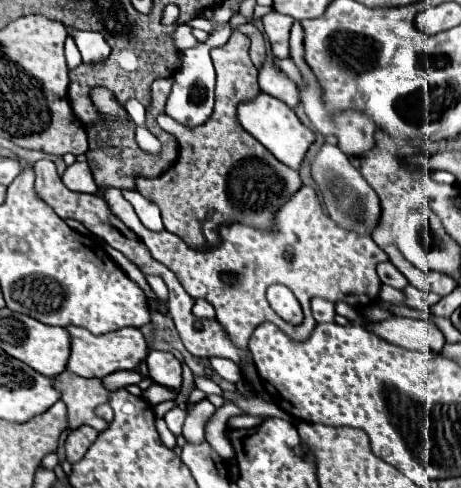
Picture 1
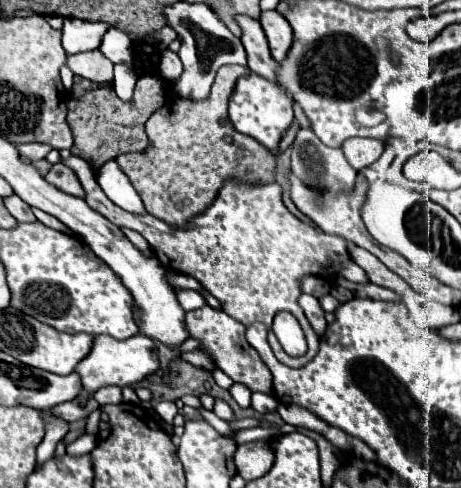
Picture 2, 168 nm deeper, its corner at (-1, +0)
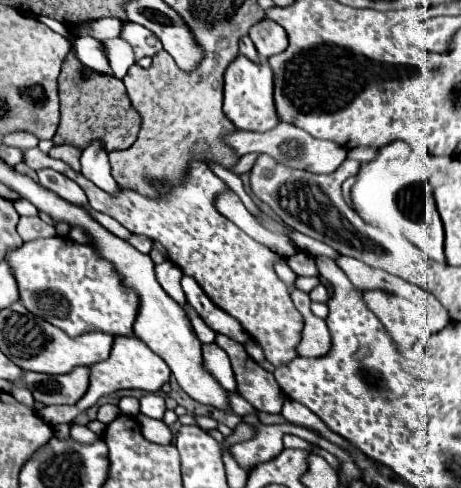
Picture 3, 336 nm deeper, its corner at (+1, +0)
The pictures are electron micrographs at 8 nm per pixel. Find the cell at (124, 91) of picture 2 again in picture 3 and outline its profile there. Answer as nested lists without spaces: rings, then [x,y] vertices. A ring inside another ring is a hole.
[[[114,37],[114,39],[106,39],[104,43],[104,49],[106,49],[106,57],[108,57],[108,63],[112,67],[112,71],[116,73],[116,77],[124,77],[126,71],[134,65],[134,51],[132,51],[132,45],[128,41],[122,41],[120,37]]]

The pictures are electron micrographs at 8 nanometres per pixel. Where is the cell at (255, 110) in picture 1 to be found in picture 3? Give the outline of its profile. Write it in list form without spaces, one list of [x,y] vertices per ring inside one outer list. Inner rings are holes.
[[[238,55],[224,73],[224,113],[244,131],[268,131],[280,123],[272,97],[272,69],[266,61],[254,63],[248,57]]]

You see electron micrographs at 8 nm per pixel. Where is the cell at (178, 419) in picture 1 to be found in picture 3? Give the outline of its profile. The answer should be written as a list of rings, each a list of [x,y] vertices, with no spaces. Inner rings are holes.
[[[150,393],[150,395],[144,395],[144,397],[140,399],[140,413],[142,413],[142,415],[154,417],[154,419],[162,419],[164,411],[166,411],[166,407],[164,407],[164,397]]]

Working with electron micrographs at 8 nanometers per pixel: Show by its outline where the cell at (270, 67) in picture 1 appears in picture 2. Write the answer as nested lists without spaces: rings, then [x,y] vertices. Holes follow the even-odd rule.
[[[236,15],[236,23],[240,25],[242,29],[242,45],[248,53],[248,67],[252,73],[268,79],[268,81],[274,81],[276,85],[280,85],[278,77],[276,77],[276,71],[278,71],[278,65],[272,55],[270,55],[270,49],[268,49],[268,39],[264,37],[264,29],[260,25],[258,19],[252,19],[248,15]]]

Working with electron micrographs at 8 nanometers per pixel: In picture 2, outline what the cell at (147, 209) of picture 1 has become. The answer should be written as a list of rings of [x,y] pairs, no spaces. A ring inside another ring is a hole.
[[[108,161],[96,179],[108,199],[114,201],[118,207],[126,209],[128,213],[146,213],[144,201],[140,201],[140,195],[136,193],[128,177],[118,169],[116,161]]]

